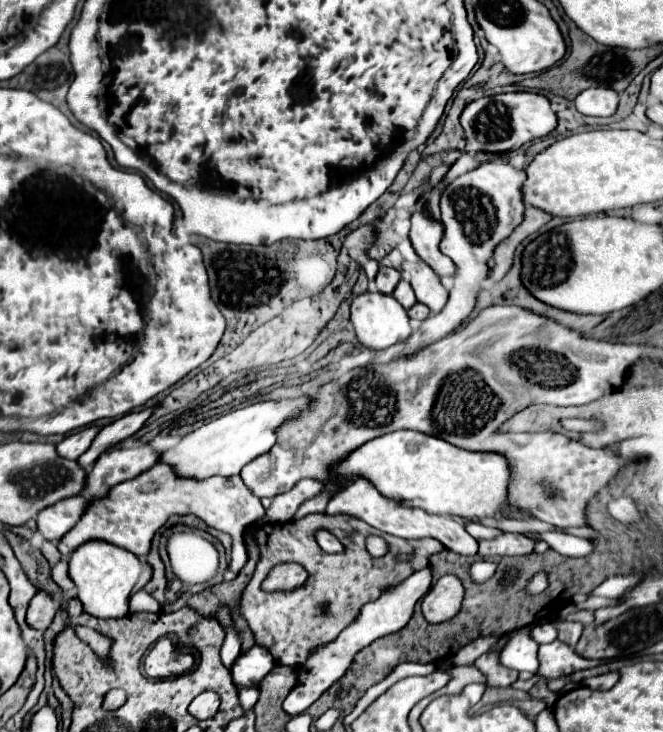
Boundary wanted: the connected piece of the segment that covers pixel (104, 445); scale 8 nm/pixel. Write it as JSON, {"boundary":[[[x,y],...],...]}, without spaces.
{"boundary":[[[146,408],[146,410],[142,410],[142,412],[126,414],[126,416],[118,418],[118,420],[114,420],[112,424],[104,426],[104,428],[98,432],[98,438],[94,438],[94,442],[90,444],[90,448],[88,448],[82,456],[78,456],[78,464],[82,464],[82,468],[90,470],[92,464],[96,462],[96,458],[98,458],[102,452],[106,452],[108,448],[112,448],[112,446],[118,444],[120,440],[132,436],[134,432],[138,432],[138,430],[144,426],[144,422],[150,418],[150,414],[152,414],[152,410]]]}

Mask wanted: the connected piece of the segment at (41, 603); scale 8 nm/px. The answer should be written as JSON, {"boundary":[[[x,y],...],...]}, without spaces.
{"boundary":[[[38,592],[32,598],[32,602],[30,602],[30,608],[28,608],[28,614],[26,614],[26,622],[30,622],[36,630],[44,632],[52,624],[54,614],[56,614],[54,600],[46,592]]]}

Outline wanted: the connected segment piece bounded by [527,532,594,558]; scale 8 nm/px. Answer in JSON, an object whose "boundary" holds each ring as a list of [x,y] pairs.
{"boundary":[[[530,532],[527,533],[527,536],[547,542],[551,549],[566,557],[584,557],[594,550],[594,546],[589,540],[569,534],[557,532]]]}

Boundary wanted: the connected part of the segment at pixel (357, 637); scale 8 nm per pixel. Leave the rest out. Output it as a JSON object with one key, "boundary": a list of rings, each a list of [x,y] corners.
{"boundary":[[[424,568],[424,570],[414,572],[410,578],[406,578],[406,580],[404,580],[402,584],[398,584],[396,588],[390,588],[390,590],[388,590],[386,594],[382,594],[378,600],[368,602],[368,604],[360,610],[360,616],[358,616],[348,628],[344,628],[334,642],[318,648],[318,650],[306,660],[306,664],[304,664],[304,670],[306,670],[306,672],[298,672],[298,682],[296,682],[296,686],[290,690],[288,698],[284,700],[284,710],[288,710],[290,716],[302,714],[312,702],[316,702],[334,682],[338,682],[338,680],[346,674],[346,670],[350,668],[354,656],[356,656],[362,648],[370,646],[374,640],[378,640],[378,638],[382,638],[382,636],[388,636],[388,634],[392,634],[392,632],[402,630],[402,628],[408,624],[408,620],[412,618],[416,602],[418,602],[422,596],[426,596],[426,592],[430,590],[430,586],[432,586],[432,570],[430,570],[430,568]]]}

